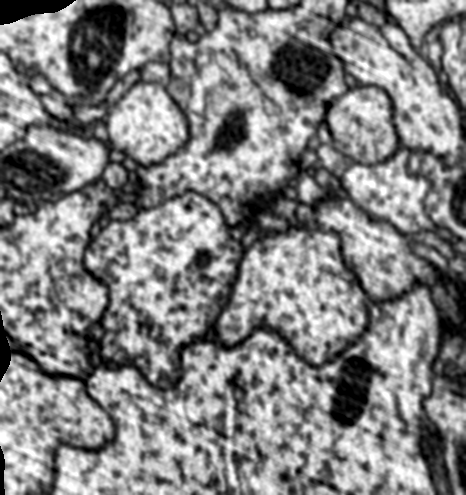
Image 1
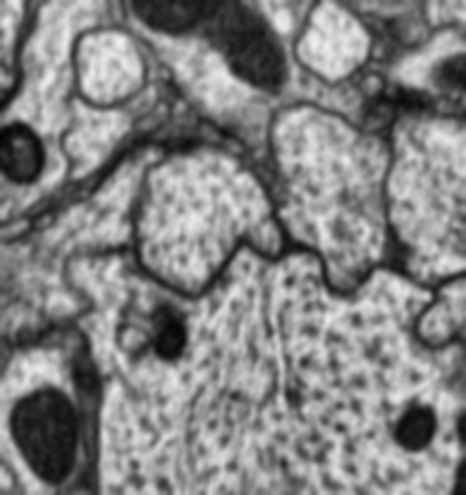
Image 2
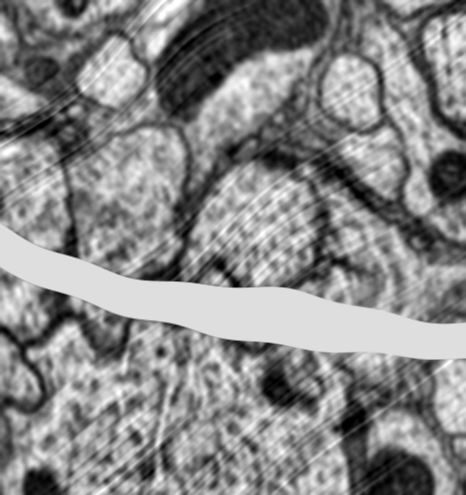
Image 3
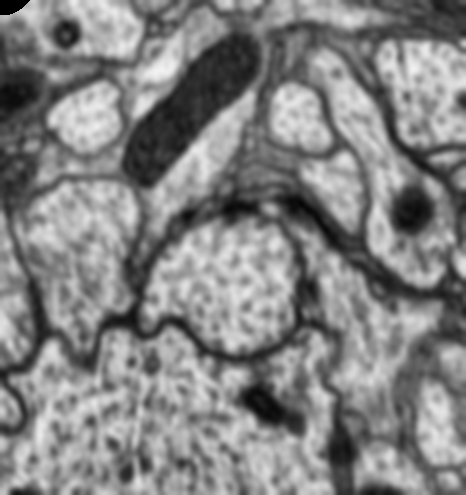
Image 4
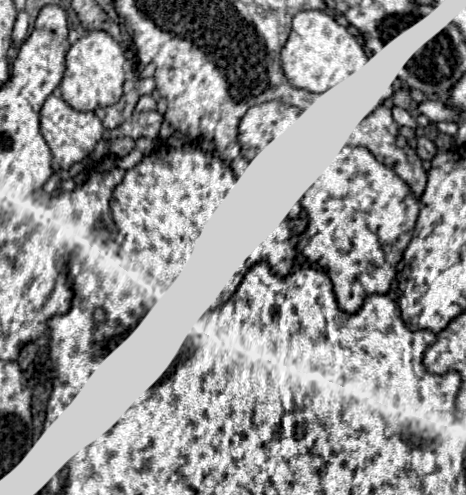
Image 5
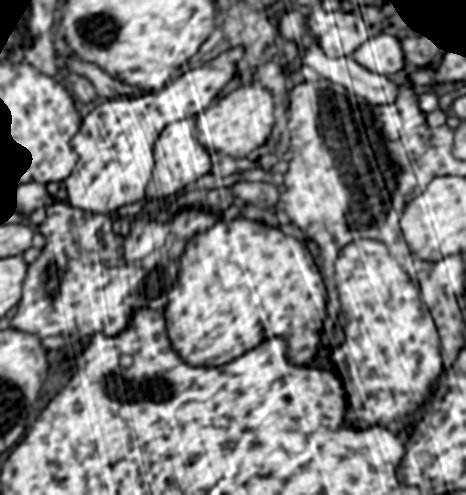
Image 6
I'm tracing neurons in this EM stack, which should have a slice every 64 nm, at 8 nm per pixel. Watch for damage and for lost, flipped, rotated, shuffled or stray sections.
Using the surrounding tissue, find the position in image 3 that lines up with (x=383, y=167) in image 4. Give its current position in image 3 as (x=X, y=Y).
(x=424, y=138)

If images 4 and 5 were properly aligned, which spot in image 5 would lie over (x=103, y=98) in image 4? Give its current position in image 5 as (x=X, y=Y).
(x=311, y=29)

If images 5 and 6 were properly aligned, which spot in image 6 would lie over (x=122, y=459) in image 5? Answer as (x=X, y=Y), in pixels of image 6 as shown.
(x=71, y=443)

